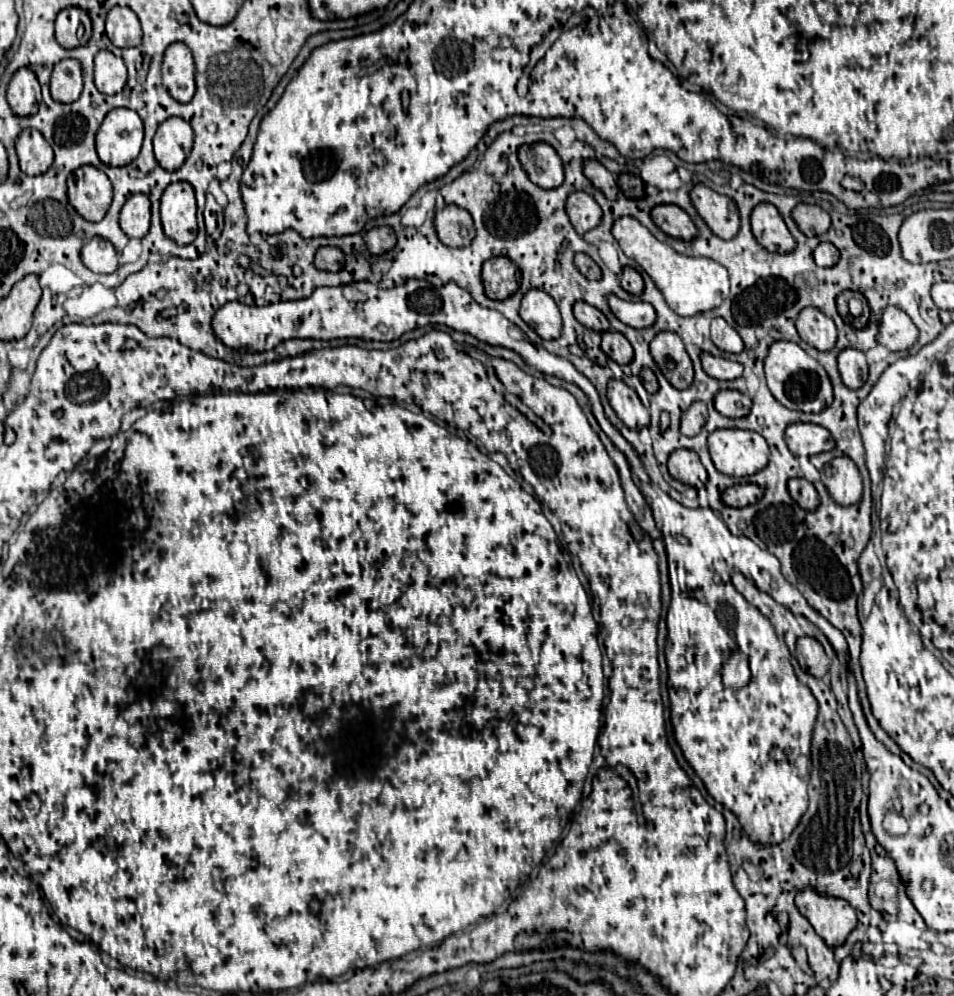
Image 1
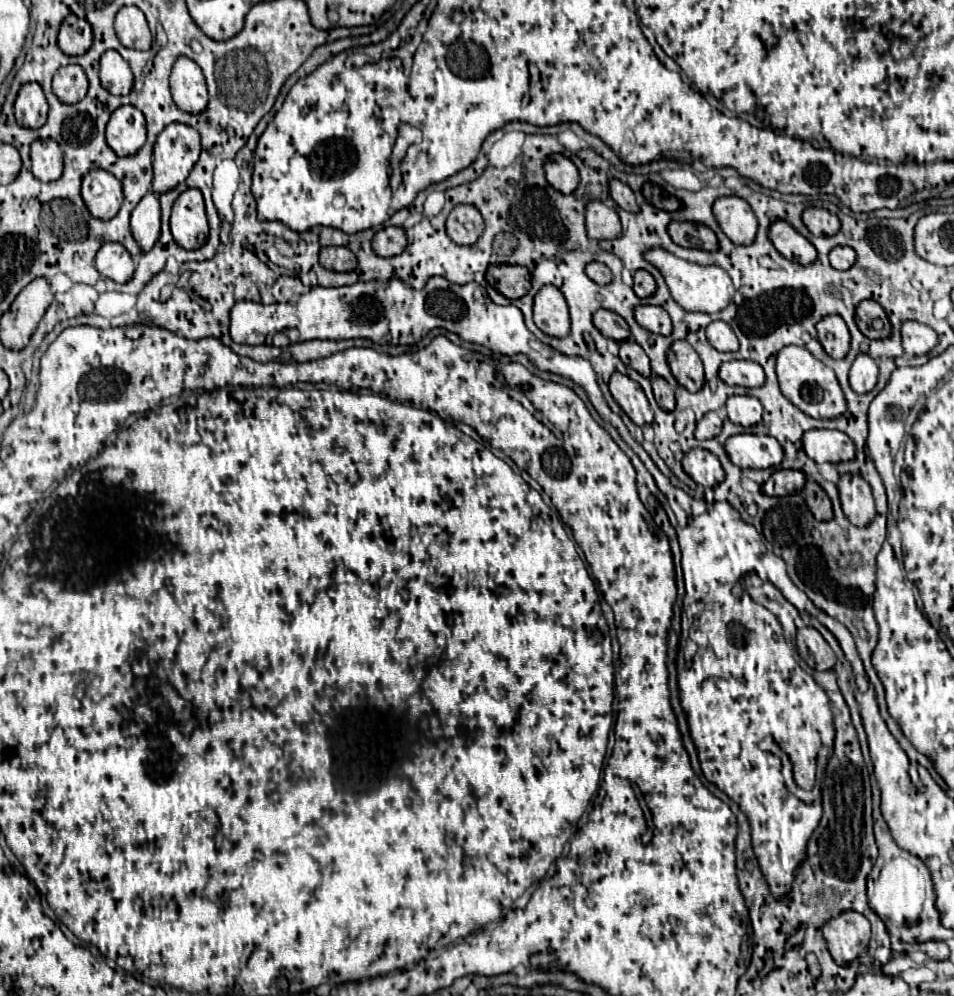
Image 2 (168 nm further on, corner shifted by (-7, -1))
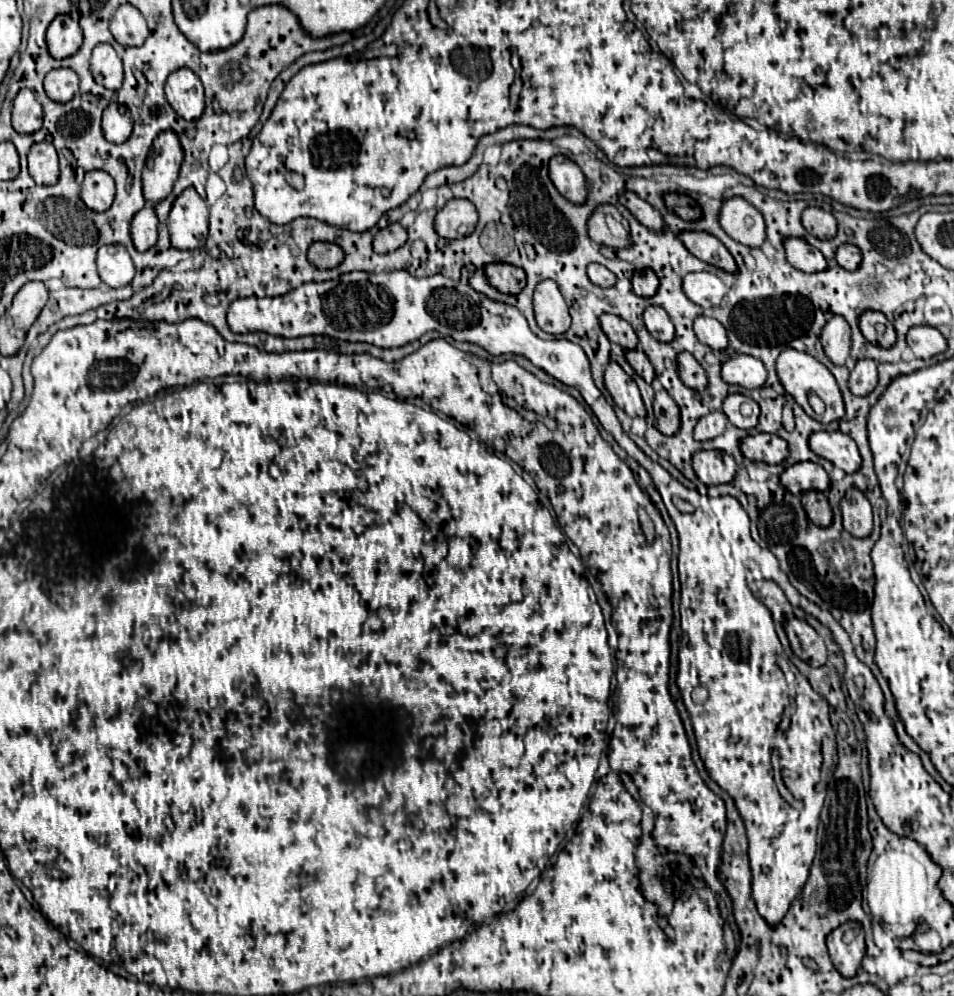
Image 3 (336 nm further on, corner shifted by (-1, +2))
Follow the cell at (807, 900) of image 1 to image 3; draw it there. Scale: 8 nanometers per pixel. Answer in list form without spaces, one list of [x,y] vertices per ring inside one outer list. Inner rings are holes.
[[[858,922],[840,924],[838,928],[834,928],[834,932],[830,932],[830,936],[826,936],[826,944],[834,968],[844,978],[854,976],[866,954],[862,926]]]

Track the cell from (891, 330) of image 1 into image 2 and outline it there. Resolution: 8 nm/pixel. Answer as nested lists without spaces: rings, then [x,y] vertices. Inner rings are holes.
[[[908,321],[902,325],[902,345],[908,355],[926,355],[938,345],[938,335],[924,323]]]

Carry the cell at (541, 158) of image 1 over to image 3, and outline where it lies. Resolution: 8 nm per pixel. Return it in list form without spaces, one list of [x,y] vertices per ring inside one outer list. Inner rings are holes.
[[[554,156],[550,160],[550,180],[566,200],[574,204],[582,204],[586,200],[586,178],[570,158]]]

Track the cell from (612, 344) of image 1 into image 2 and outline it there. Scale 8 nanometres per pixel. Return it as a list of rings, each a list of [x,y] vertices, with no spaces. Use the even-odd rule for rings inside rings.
[[[628,341],[628,343],[620,343],[620,359],[624,361],[624,365],[636,369],[642,377],[650,377],[652,369],[650,369],[650,359],[644,353],[644,349],[636,343],[636,341]]]

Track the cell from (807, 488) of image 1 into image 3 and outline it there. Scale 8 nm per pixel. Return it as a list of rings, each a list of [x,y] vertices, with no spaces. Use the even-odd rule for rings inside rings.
[[[810,490],[802,494],[802,506],[808,514],[808,518],[816,524],[816,526],[830,526],[832,522],[832,510],[828,506],[828,498],[824,492],[818,490]]]

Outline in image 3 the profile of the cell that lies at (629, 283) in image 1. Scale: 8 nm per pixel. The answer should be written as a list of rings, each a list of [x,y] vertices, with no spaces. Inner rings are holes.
[[[648,268],[636,270],[632,276],[632,290],[636,296],[642,296],[642,298],[654,296],[654,292],[658,290],[658,284],[660,284],[658,276]]]

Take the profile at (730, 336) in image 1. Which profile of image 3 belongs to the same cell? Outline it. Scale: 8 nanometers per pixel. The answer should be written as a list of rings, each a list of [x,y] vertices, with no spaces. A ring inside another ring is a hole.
[[[698,316],[694,320],[694,332],[698,336],[698,340],[706,346],[710,346],[712,350],[720,352],[728,348],[728,336],[724,326],[716,320],[716,318],[708,318],[708,316]]]

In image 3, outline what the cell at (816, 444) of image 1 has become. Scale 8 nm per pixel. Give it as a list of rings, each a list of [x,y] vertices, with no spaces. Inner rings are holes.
[[[836,430],[836,432],[814,432],[810,436],[810,450],[826,460],[830,460],[834,466],[842,468],[844,472],[856,472],[860,468],[860,452],[854,444],[854,440]]]

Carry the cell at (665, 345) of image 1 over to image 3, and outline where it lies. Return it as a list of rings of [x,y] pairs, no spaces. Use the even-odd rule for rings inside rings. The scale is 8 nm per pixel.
[[[678,352],[678,376],[688,388],[694,390],[704,390],[708,384],[704,368],[696,362],[690,352]]]

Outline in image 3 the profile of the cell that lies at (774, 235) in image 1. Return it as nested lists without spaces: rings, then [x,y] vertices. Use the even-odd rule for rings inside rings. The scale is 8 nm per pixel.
[[[786,238],[784,252],[786,252],[786,260],[802,272],[820,272],[826,268],[826,260],[822,252],[810,246],[802,238]]]

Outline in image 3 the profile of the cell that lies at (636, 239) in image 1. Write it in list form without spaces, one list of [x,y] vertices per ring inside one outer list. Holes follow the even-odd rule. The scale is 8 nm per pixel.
[[[690,272],[682,278],[682,290],[694,304],[702,308],[720,306],[726,296],[726,284],[712,272]]]

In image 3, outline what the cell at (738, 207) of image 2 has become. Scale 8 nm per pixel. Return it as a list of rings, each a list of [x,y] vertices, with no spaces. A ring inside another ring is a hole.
[[[740,196],[722,202],[720,226],[730,238],[750,248],[762,246],[762,242],[766,240],[762,214]]]

